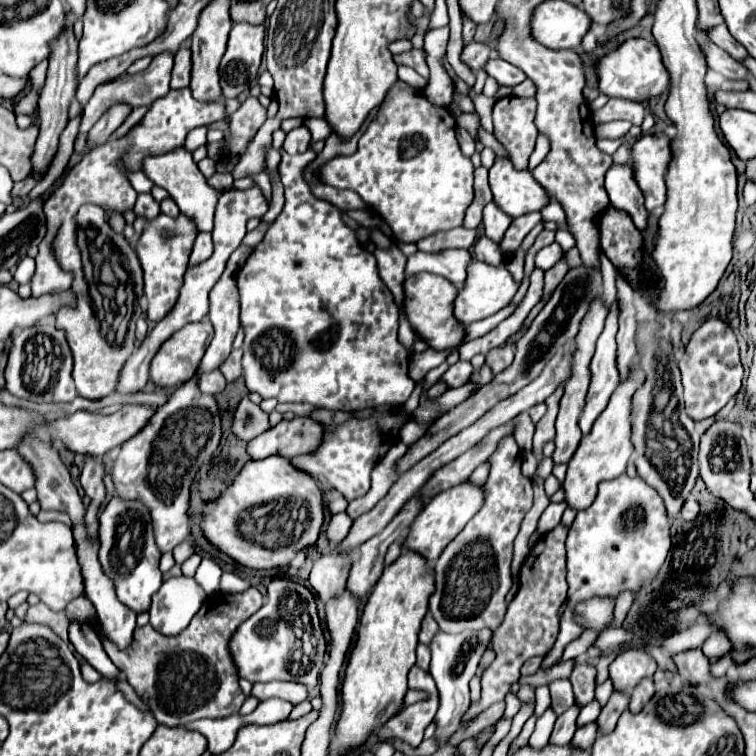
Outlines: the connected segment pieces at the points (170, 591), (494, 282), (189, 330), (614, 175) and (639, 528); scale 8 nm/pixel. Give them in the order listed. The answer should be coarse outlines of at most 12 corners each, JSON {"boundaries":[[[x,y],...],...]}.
{"boundaries":[[[193,577],[153,595],[149,623],[179,635],[206,599]],[[471,261],[453,301],[461,325],[485,319],[517,293],[503,265]],[[205,319],[169,337],[149,365],[157,387],[189,381],[213,335]],[[611,165],[605,189],[611,207],[647,229],[643,193],[631,165]],[[643,479],[603,481],[567,537],[569,605],[543,661],[583,631],[573,605],[639,591],[669,549]]]}

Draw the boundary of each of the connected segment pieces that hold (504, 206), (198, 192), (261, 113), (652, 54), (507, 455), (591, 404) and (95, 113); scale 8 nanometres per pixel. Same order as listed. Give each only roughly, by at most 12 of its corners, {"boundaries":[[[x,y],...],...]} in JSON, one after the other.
{"boundaries":[[[501,157],[489,171],[495,205],[511,217],[541,211],[549,195],[529,169]],[[191,153],[149,155],[141,171],[199,231],[213,229],[219,193]],[[247,97],[229,115],[231,137],[223,157],[247,151],[249,141],[267,119],[257,97]],[[627,39],[595,63],[599,91],[643,103],[669,87],[655,43]],[[521,449],[489,457],[485,501],[435,563],[439,629],[497,629],[533,503]],[[617,299],[591,361],[583,435],[619,383],[615,367]],[[173,55],[99,85],[85,105],[87,133],[113,105],[151,105],[169,93]]]}

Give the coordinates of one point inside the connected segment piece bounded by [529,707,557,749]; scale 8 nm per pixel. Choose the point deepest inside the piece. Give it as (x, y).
(544, 726)

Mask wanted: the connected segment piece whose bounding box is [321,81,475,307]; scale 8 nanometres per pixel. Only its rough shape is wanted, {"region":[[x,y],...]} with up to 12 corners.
{"region":[[397,81],[321,181],[393,231],[377,269],[401,307],[417,243],[463,225],[473,163],[447,107]]}

